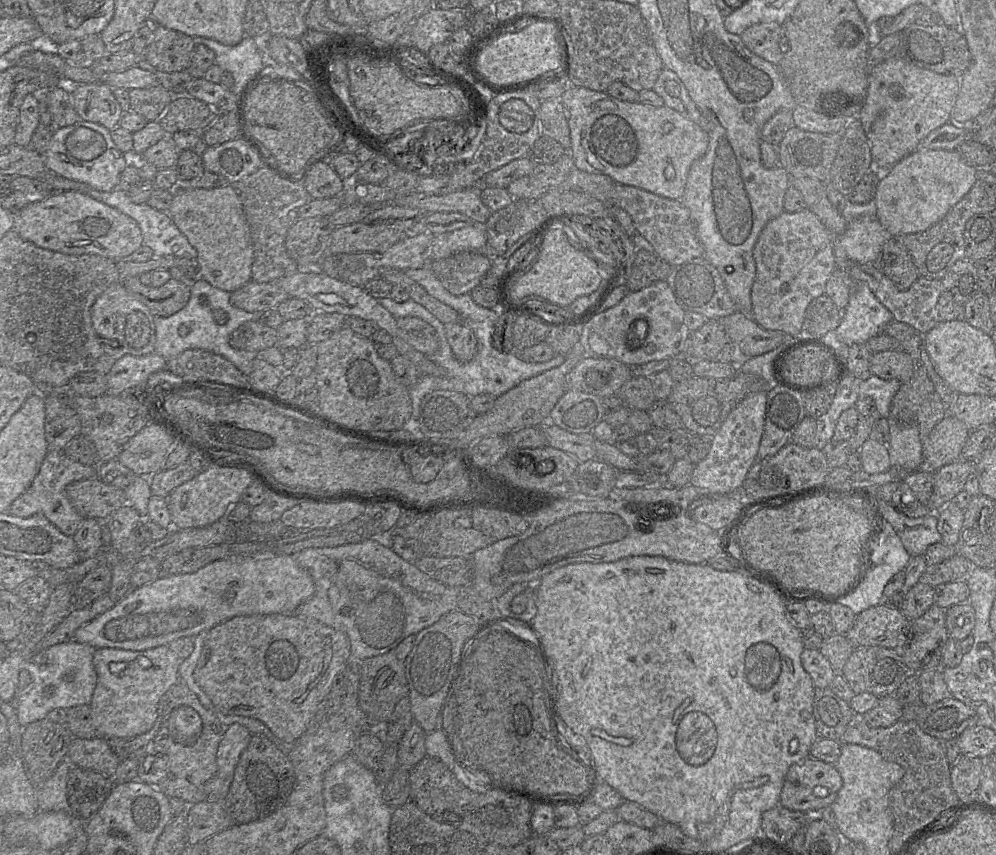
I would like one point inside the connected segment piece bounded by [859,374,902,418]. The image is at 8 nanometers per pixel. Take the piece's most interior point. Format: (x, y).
(882, 391)

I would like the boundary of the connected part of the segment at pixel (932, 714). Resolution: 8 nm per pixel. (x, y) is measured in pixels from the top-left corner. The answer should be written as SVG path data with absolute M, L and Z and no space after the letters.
M952 696L921 706L916 722L927 734L945 741L956 740L967 728L977 725L976 712Z

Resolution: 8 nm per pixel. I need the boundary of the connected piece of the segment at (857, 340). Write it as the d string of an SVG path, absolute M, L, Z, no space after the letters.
M853 282L848 305L842 311L840 324L835 329L836 344L849 347L866 343L870 338L883 334L885 327L893 320L892 313L878 300L866 282Z

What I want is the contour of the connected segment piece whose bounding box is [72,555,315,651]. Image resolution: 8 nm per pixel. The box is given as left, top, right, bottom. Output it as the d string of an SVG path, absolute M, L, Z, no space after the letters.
M290 555L228 558L195 573L159 577L133 588L111 609L80 627L72 640L94 648L145 651L182 637L195 637L233 617L292 614L315 592L311 575Z

